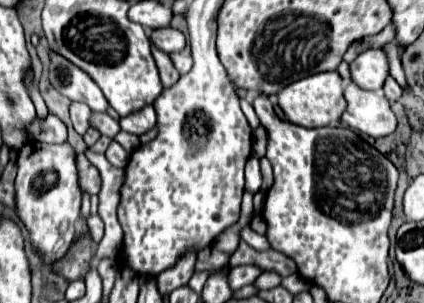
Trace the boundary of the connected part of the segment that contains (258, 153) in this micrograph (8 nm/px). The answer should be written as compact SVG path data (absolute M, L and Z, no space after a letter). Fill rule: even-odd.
M262 125L253 131L253 154L258 159L266 154L267 132Z

